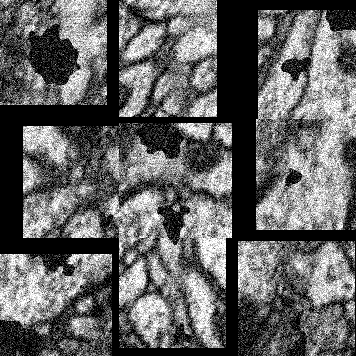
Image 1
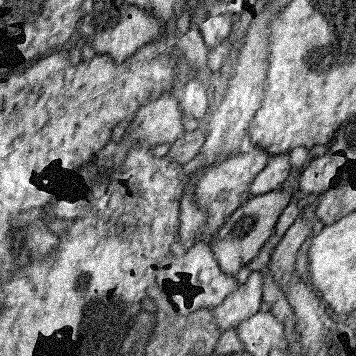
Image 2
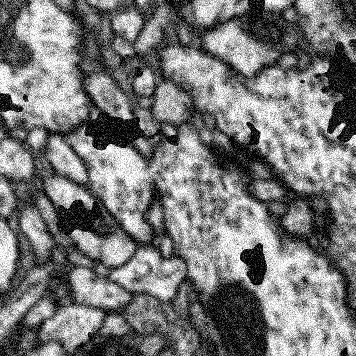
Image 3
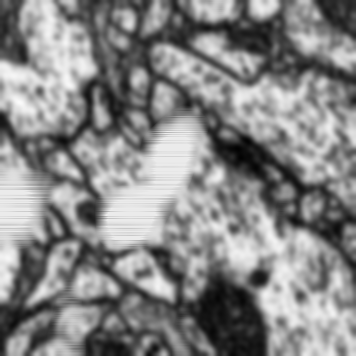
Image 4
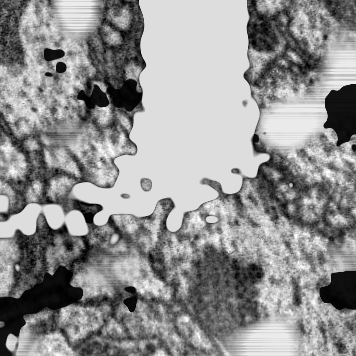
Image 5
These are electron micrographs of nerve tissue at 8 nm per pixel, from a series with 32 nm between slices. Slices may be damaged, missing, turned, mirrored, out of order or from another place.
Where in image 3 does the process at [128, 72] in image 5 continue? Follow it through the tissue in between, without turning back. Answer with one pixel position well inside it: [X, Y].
[144, 84]

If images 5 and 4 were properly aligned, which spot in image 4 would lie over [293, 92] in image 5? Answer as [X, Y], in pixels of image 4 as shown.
[292, 93]

